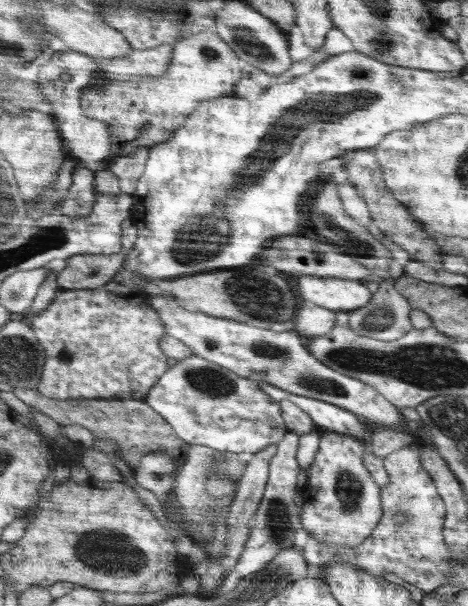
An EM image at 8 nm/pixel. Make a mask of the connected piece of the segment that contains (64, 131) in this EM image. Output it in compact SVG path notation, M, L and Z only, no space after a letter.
M71 49L57 51L53 54L53 60L43 66L38 74L41 80L40 90L50 101L52 112L49 118L53 118L55 128L62 137L64 151L80 163L85 169L103 171L108 168L107 156L111 152L111 140L109 130L105 122L97 122L93 118L87 118L83 108L77 108L79 104L79 92L87 87L87 82L99 75L100 66L89 55Z

